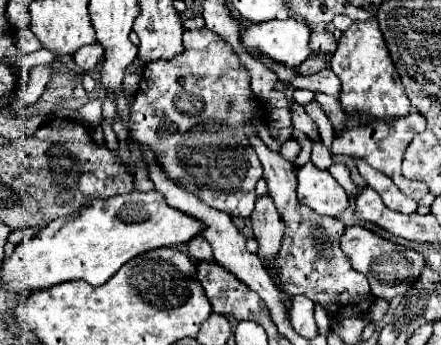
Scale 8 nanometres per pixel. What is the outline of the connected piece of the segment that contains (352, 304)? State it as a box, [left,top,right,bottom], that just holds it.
[251,140,375,316]

